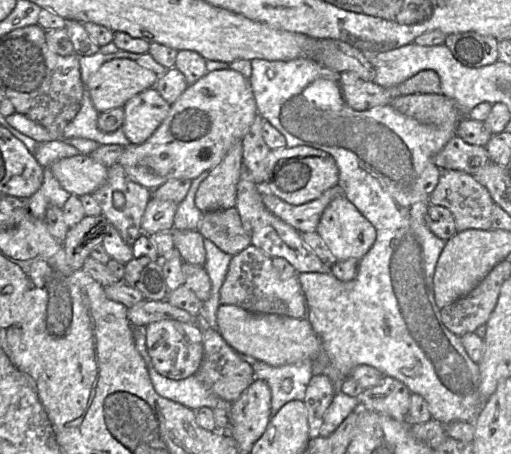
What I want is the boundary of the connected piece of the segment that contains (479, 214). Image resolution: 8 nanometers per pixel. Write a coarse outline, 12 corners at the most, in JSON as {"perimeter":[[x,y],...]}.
{"perimeter":[[442,169],[430,205],[457,232],[491,229],[494,201],[472,175]]}

